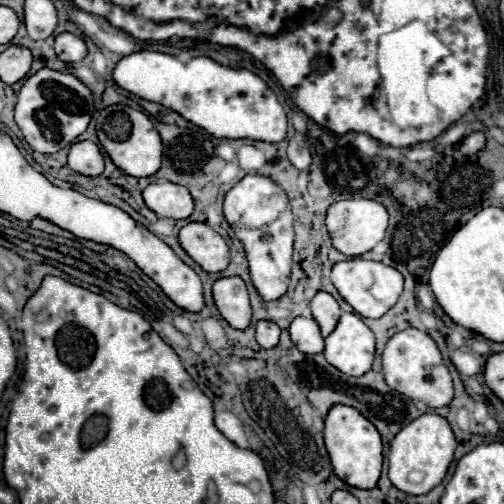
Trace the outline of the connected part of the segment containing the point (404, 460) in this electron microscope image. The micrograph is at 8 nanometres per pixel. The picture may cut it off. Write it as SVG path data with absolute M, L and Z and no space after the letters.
M434 412L422 414L418 420L404 426L402 432L398 432L398 436L394 436L394 440L390 442L390 454L388 454L390 482L406 494L430 492L434 486L438 486L444 480L444 476L454 460L456 444L458 442L454 438L454 432L446 418L442 418Z

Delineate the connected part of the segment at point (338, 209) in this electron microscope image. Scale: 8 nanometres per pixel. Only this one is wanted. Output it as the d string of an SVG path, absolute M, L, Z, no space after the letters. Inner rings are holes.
M366 198L340 200L328 208L326 226L336 250L340 250L346 256L362 256L384 238L384 232L388 228L388 210L376 200L366 200Z

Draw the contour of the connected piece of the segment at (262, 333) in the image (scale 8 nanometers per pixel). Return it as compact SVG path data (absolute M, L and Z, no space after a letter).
M260 320L256 324L256 342L262 348L274 348L280 340L280 328L276 322L270 320Z

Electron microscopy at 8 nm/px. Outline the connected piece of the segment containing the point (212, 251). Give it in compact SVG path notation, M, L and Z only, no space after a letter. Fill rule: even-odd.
M188 222L180 230L180 244L206 272L222 272L230 262L228 244L204 222Z

